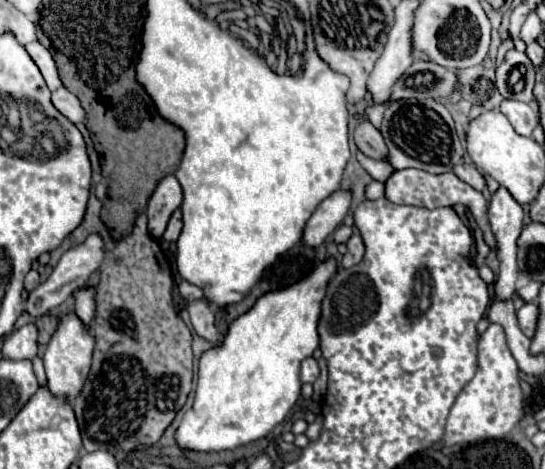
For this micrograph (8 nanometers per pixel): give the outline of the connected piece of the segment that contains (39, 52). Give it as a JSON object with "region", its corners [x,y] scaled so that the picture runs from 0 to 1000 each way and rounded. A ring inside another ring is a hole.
{"region":[[[55,90],[55,94],[48,94],[48,107],[51,107],[51,115],[59,119],[59,128],[70,136],[70,145],[73,145],[73,154],[77,154],[77,162],[81,162],[88,188],[92,188],[95,196],[106,192],[106,188],[114,183],[114,175],[110,175],[110,162],[106,162],[106,149],[103,149],[103,132],[99,132],[95,115],[92,115],[73,90]]]}

